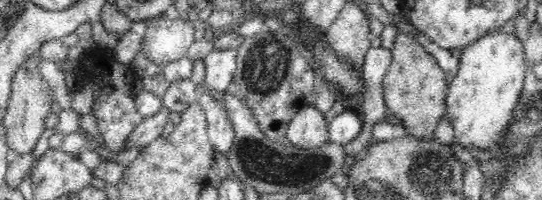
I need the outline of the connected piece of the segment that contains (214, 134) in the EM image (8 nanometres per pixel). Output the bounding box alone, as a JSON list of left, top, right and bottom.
[197,91,235,156]

